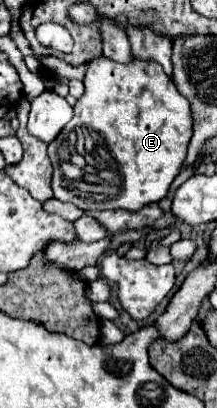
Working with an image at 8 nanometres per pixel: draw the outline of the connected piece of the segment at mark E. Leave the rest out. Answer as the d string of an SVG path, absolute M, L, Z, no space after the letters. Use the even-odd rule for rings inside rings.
M105 57L93 59L87 63L83 83L85 93L75 103L73 119L63 127L57 139L49 143L55 199L69 201L83 211L125 209L131 213L165 199L185 163L193 133L189 101L181 97L157 63L141 63L141 59L125 65ZM81 127L93 129L103 137L103 163L99 169L89 165L83 165L79 171L73 165L65 169L67 157L59 153L59 149L69 133Z

